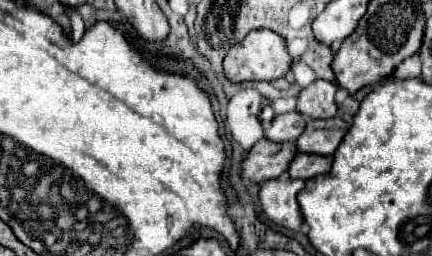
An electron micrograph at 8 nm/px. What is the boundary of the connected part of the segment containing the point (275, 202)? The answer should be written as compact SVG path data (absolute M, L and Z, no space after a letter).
M277 178L261 184L259 202L265 216L283 228L299 230L303 220L299 214L297 194L303 186L305 186L303 180L291 180L291 178Z

